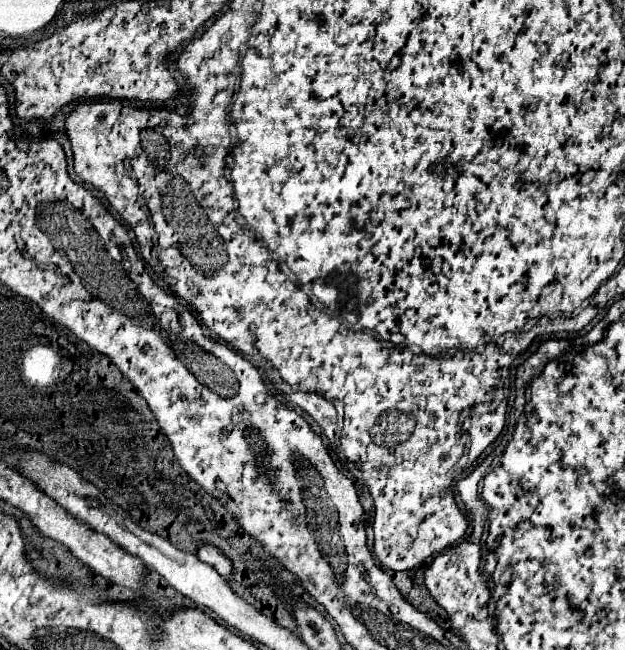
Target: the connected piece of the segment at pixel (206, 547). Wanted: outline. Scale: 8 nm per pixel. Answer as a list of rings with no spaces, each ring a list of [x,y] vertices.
[[[203,543],[197,547],[195,555],[199,557],[199,561],[205,561],[211,567],[215,567],[221,577],[225,577],[225,579],[233,577],[233,561],[219,547],[215,547],[211,543]]]

